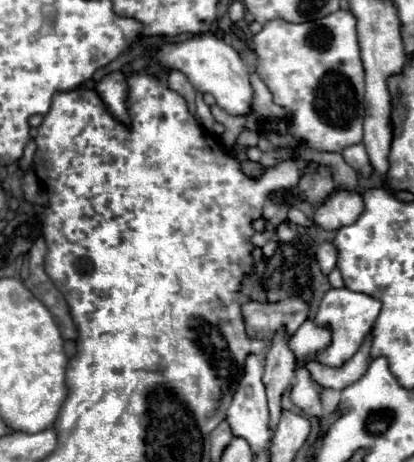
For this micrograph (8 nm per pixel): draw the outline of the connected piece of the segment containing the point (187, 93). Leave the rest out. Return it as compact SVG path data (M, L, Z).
M171 71L169 77L167 77L167 85L169 85L169 89L177 91L187 101L189 111L195 113L195 89L189 83L189 79L181 71Z

